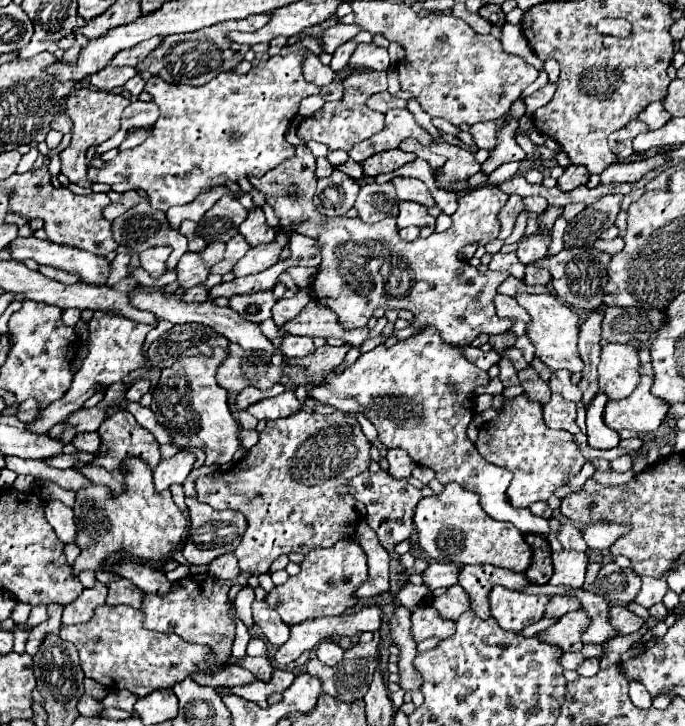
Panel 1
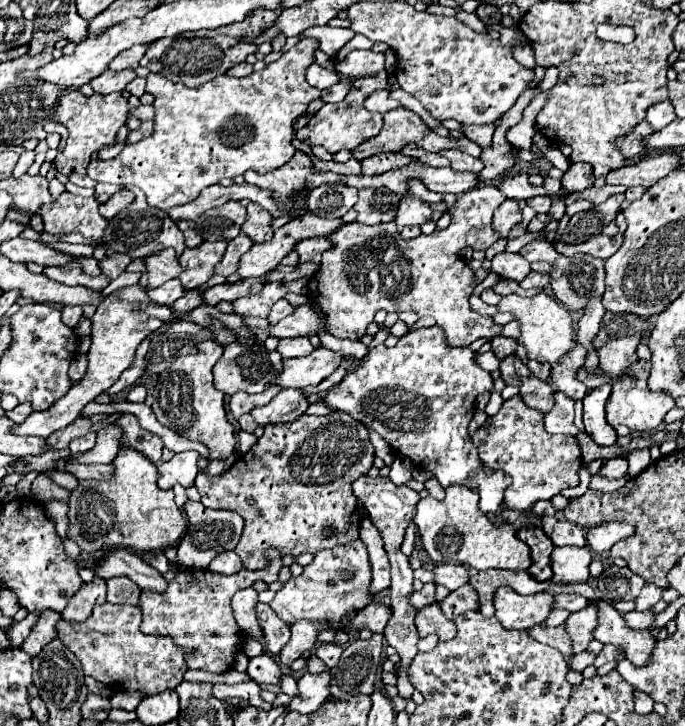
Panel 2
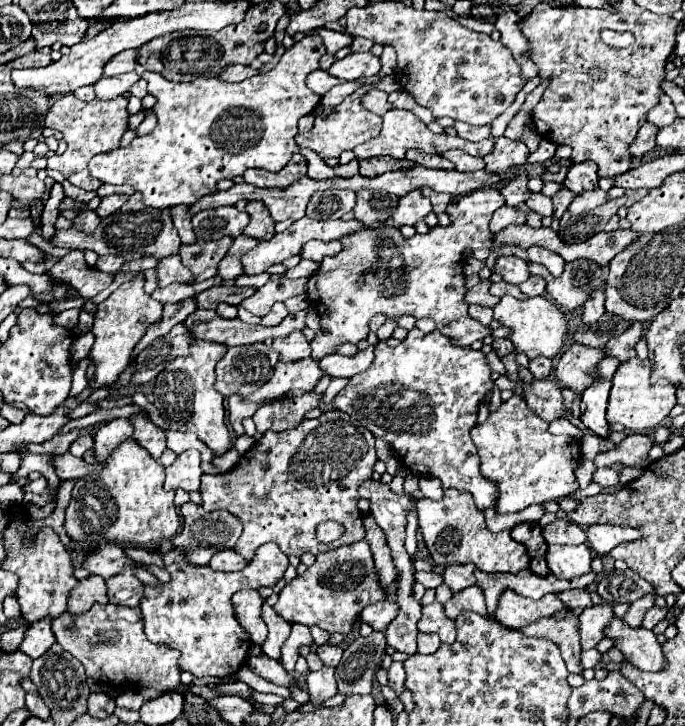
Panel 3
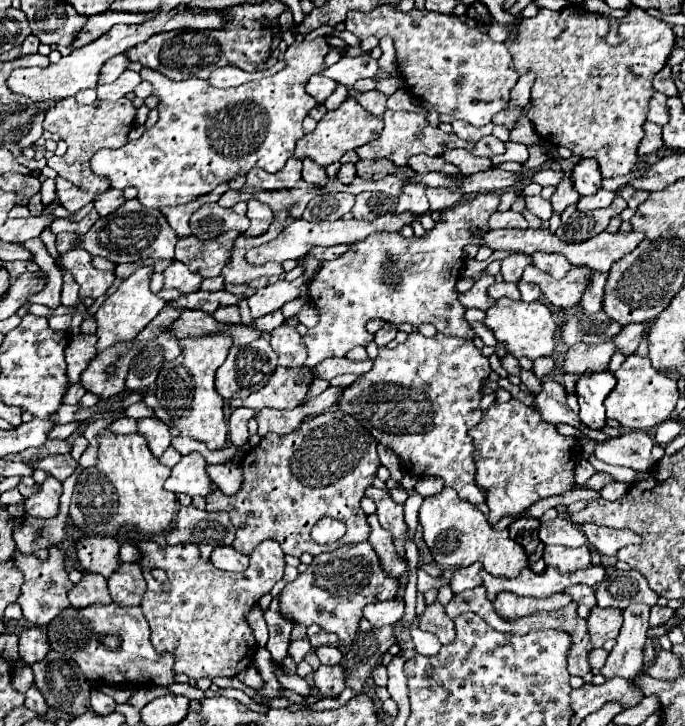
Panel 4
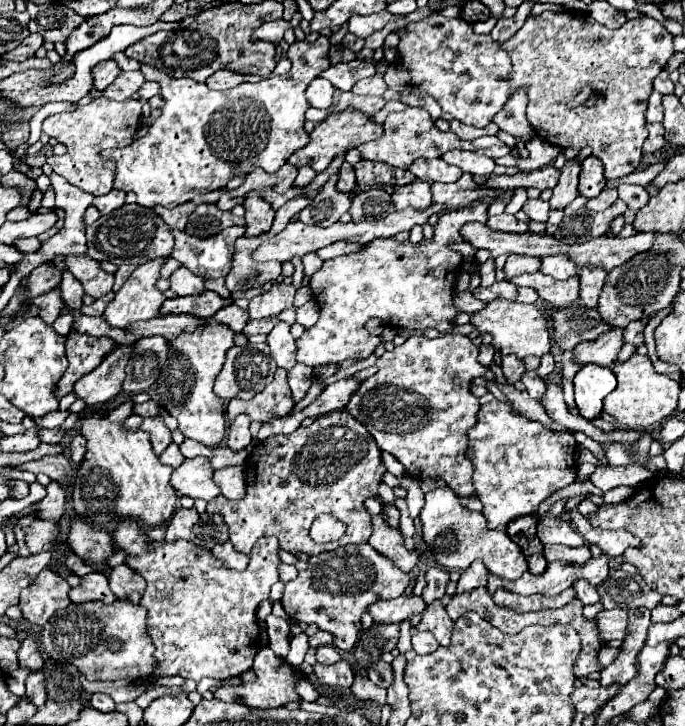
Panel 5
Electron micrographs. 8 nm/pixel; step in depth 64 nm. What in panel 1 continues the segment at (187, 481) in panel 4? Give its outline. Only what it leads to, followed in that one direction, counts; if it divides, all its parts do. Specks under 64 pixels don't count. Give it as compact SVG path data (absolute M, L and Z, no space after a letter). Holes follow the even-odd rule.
M184 450L168 460L160 460L160 464L154 468L156 492L166 490L170 484L182 484L194 466L194 460L196 456Z

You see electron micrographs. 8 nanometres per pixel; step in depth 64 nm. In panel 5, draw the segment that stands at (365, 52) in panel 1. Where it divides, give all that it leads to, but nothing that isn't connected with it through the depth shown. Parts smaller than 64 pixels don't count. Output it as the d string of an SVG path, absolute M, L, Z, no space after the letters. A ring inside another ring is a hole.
M350 60L350 62L340 62L340 64L334 64L330 66L328 70L322 72L322 76L326 80L330 80L336 88L340 90L352 90L352 86L362 80L362 78L370 78L374 76L378 70L376 70L376 64L374 62L366 62L366 60Z

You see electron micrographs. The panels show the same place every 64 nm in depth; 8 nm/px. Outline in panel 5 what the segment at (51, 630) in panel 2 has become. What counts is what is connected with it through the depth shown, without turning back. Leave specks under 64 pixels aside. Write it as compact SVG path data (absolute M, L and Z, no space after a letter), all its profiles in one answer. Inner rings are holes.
M28 634L20 642L18 660L20 660L20 666L24 666L24 668L30 668L30 670L40 670L42 668L44 658L42 658L42 652L40 652L40 644L38 644L38 640L34 636Z

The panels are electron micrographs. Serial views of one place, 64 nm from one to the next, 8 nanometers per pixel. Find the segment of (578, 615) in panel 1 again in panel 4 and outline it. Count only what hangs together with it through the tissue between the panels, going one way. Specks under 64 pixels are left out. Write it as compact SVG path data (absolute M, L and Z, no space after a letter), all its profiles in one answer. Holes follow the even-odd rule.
M594 606L586 618L586 628L590 632L592 648L602 648L608 638L616 638L622 626L622 612L618 608Z

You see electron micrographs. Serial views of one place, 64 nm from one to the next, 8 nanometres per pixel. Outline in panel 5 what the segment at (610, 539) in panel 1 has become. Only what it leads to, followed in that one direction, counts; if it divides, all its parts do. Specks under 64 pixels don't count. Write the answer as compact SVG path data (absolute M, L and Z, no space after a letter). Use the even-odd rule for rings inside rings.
M574 514L572 518L574 528L582 534L582 538L590 544L600 546L600 550L606 556L620 556L626 548L630 546L640 546L640 540L626 532L626 530L602 530L602 528L594 528L588 520L584 520L584 516Z

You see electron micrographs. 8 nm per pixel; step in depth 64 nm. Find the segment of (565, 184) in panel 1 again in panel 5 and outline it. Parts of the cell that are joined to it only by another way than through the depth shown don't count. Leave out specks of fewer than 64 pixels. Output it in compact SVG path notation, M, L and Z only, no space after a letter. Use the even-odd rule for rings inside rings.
M588 156L586 160L582 160L582 172L580 172L580 184L578 184L580 196L594 198L602 192L604 186L606 186L606 178L604 178L602 162L596 156Z

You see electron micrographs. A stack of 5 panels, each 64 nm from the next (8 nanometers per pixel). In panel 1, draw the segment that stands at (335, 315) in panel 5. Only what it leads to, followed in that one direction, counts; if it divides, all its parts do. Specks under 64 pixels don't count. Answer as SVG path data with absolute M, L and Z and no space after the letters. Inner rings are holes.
M296 146L292 158L284 160L262 178L250 178L252 186L266 196L266 204L274 208L282 226L294 224L300 234L318 240L322 262L312 292L318 302L338 314L344 328L366 326L376 308L410 310L414 314L414 334L434 326L442 340L452 346L470 344L482 332L502 334L514 326L516 318L496 316L494 306L496 288L510 274L482 274L466 260L458 258L462 246L470 242L486 244L490 238L498 236L498 212L508 200L498 186L486 184L460 196L458 210L452 214L452 226L448 230L404 242L398 236L396 216L388 216L376 224L364 224L362 220L348 216L322 216L312 202L316 180L316 158L308 146ZM382 246L388 248L388 258L380 256Z

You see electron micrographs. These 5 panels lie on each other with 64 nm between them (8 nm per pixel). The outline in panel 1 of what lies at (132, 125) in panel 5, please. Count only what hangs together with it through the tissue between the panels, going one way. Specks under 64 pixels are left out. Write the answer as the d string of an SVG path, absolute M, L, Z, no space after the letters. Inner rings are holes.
M76 88L74 92L70 92L70 96L66 98L66 114L72 118L74 128L72 128L72 142L66 150L60 152L60 160L62 160L62 174L68 176L68 180L76 186L92 186L90 180L86 178L88 166L86 166L86 150L92 144L100 144L108 138L112 138L118 130L120 130L120 116L122 110L130 104L128 98L120 96L120 94L112 94L112 92L102 92L102 90L88 90L88 88Z

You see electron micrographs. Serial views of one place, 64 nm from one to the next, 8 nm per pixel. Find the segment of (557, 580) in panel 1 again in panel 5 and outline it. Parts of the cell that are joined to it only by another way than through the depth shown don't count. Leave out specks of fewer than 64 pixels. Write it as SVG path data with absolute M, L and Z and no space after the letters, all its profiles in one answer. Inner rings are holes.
M544 546L544 558L548 562L562 560L568 564L586 564L590 560L590 548L580 546L580 548L568 548L568 546Z

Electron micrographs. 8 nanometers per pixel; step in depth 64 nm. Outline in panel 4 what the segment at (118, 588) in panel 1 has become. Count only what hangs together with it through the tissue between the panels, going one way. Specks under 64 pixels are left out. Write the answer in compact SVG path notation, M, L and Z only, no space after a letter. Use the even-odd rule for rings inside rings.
M122 564L110 578L108 578L108 590L116 604L122 606L138 606L144 592L146 582L142 576L140 564Z

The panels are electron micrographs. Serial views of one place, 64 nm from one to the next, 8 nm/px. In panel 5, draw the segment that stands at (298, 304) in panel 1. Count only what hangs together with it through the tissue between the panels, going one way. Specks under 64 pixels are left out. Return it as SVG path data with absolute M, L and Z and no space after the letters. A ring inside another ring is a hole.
M270 316L266 320L248 320L248 324L244 326L242 334L246 336L252 336L252 334L270 334L270 330L280 322L280 318L276 316Z

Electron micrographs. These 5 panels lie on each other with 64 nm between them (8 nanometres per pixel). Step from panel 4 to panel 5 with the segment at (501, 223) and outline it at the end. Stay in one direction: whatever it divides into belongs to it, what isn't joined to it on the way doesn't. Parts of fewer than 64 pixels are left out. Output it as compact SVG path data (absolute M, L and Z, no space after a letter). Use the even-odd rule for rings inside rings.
M500 214L500 216L490 216L486 226L490 230L500 230L500 232L528 232L528 224L518 220L512 214Z

